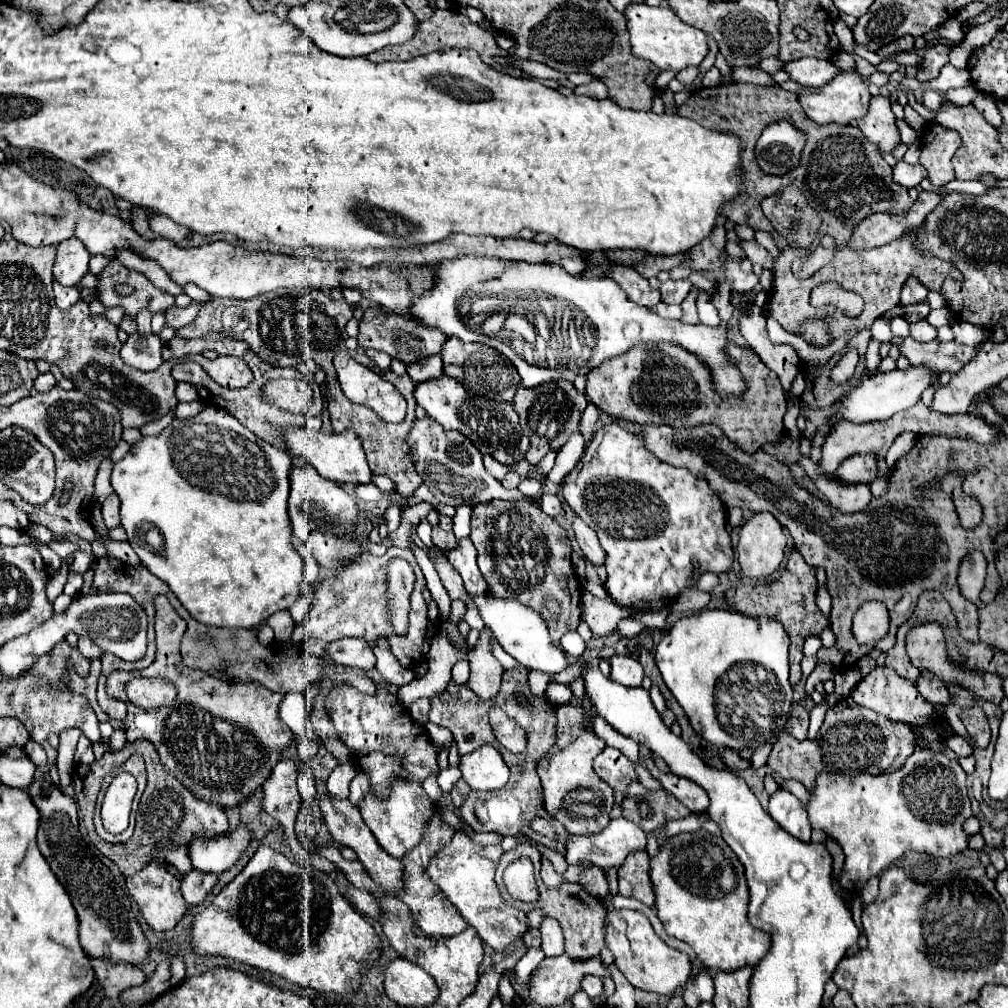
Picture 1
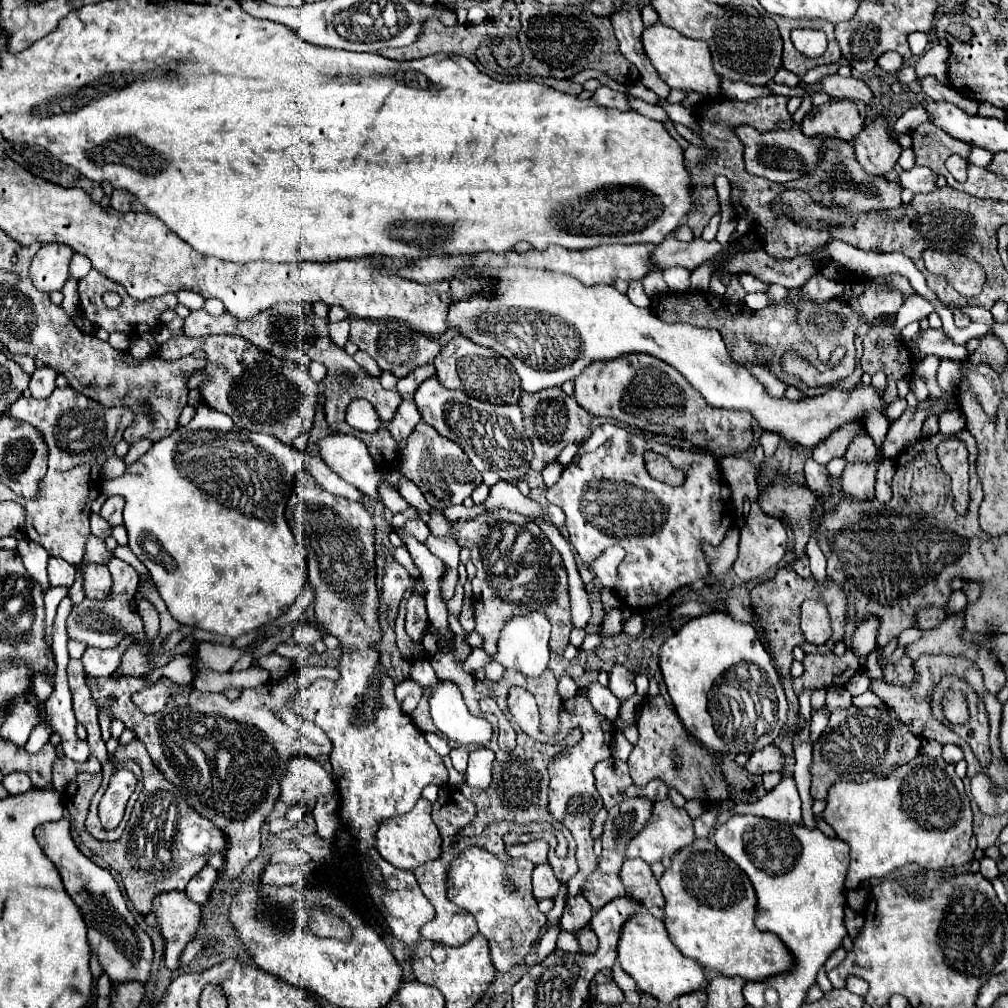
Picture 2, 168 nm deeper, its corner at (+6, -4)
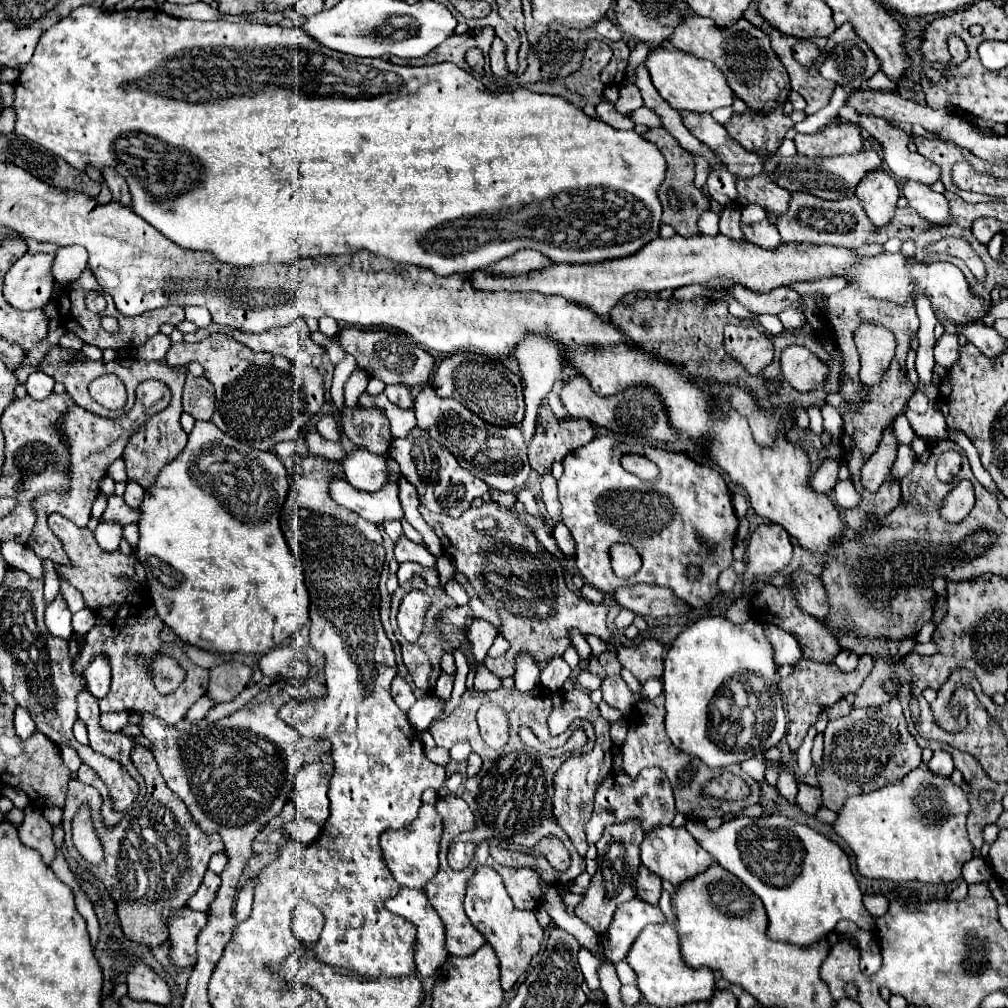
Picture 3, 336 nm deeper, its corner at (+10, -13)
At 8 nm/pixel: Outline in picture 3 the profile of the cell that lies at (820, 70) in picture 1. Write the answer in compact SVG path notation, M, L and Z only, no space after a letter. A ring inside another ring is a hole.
M858 114L858 126L882 144L884 162L898 180L916 180L922 184L934 184L940 178L940 168L918 152L908 150L912 134L890 124L874 114ZM908 136L908 138L904 138Z

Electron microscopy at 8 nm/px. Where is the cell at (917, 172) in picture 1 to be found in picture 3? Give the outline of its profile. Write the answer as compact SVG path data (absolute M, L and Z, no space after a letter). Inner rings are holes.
M908 180L904 184L902 192L908 198L908 204L922 218L930 220L932 224L942 224L948 220L950 212L948 212L948 202L946 202L944 194L938 194L930 186L926 186L922 182L912 182L912 180Z

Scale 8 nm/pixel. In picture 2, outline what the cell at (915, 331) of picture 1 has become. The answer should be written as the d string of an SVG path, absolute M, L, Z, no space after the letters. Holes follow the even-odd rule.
M928 329L918 341L914 353L936 355L940 359L966 359L968 351L964 345L954 345L954 341L944 333L944 329Z

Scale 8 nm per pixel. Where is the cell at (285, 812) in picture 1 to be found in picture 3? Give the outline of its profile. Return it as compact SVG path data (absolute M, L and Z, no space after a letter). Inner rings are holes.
M324 762L306 764L300 768L293 782L290 800L297 812L314 820L318 826L324 826L328 818L328 778L332 776L332 766Z

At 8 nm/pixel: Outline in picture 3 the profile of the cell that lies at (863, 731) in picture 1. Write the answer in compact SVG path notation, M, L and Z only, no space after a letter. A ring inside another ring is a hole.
M896 698L878 708L854 708L852 714L830 720L824 730L824 760L822 760L822 766L818 766L818 774L816 774L818 786L822 790L822 804L838 812L848 796L868 794L886 784L900 782L908 772L912 772L916 766L922 764L920 752L922 752L920 746L916 746L912 734L906 728L906 720L904 720L900 702Z

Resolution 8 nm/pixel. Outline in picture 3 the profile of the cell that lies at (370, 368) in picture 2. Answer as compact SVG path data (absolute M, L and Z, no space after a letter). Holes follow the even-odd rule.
M356 368L356 370L350 374L350 378L348 378L346 386L344 386L344 398L346 398L344 404L346 404L346 406L356 406L360 394L366 392L366 386L368 386L368 374L366 374L364 370Z

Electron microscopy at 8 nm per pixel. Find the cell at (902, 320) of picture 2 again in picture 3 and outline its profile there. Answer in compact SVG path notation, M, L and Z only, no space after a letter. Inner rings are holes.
M942 322L944 332L946 334L956 334L956 336L966 336L966 340L970 344L974 344L978 350L982 350L988 356L994 354L1002 354L1006 350L1004 338L998 336L998 332L994 328L988 328L984 324L954 324L954 322Z

